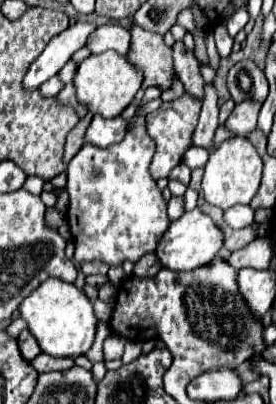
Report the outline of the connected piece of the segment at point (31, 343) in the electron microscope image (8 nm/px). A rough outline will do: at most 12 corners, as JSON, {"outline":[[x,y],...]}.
{"outline":[[29,330],[19,334],[21,356],[31,362],[41,354],[37,340]]}

